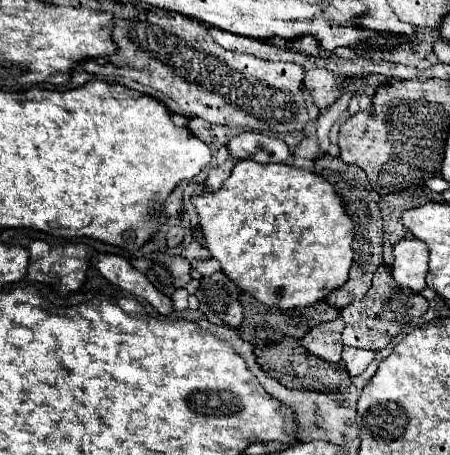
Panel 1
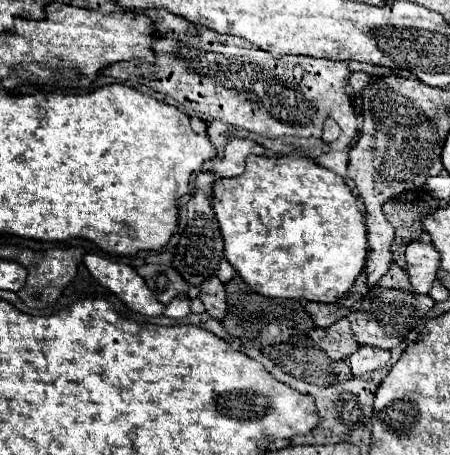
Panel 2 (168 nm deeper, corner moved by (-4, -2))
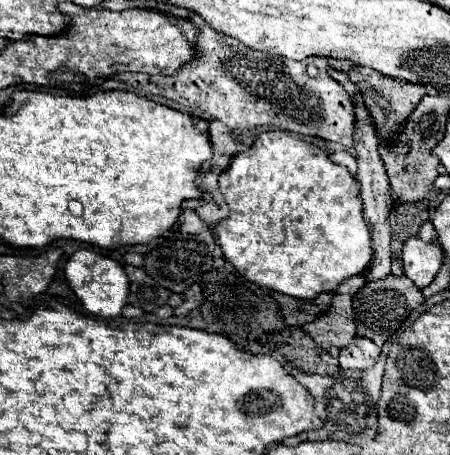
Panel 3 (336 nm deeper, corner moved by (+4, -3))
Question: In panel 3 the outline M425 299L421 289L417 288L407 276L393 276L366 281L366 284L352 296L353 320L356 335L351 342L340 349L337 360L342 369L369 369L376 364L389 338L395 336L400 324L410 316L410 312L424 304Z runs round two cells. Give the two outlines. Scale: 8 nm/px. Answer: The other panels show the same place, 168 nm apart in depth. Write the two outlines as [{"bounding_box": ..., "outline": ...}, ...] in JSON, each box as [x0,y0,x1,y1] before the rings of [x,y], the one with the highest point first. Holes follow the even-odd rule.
[{"bounding_box":[352,273,424,348],"outline":[[[391,273],[377,280],[366,281],[366,284],[352,296],[356,335],[369,338],[376,346],[384,348],[384,342],[390,342],[389,338],[395,336],[396,330],[410,316],[410,312],[424,302],[421,289],[405,275],[393,276]]]},{"bounding_box":[337,335,383,369],"outline":[[[355,335],[351,342],[340,349],[337,360],[342,369],[369,369],[376,364],[383,348],[369,338]]]}]

